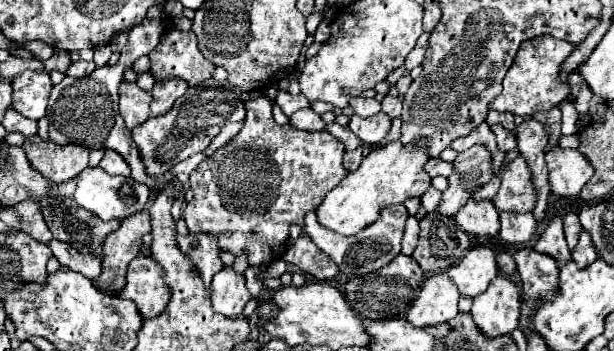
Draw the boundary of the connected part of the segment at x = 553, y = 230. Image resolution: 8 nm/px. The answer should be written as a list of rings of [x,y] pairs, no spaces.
[[[553,217],[543,231],[543,235],[537,239],[535,247],[537,253],[545,253],[557,261],[559,267],[563,267],[571,259],[571,251],[565,245],[565,235],[563,235],[563,221],[559,217]]]

